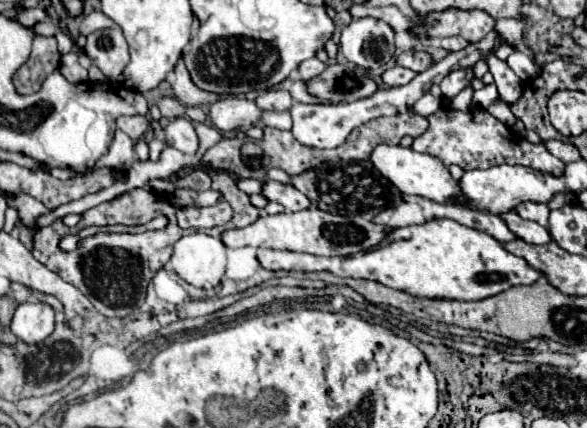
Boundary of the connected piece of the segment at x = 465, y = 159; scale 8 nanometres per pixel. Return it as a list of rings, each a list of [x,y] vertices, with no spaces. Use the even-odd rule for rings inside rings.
[[[442,106],[438,112],[428,116],[428,130],[414,138],[412,150],[428,152],[444,162],[444,166],[458,164],[462,170],[474,168],[490,168],[498,164],[522,164],[552,176],[560,176],[564,172],[564,162],[552,156],[544,144],[532,144],[526,138],[516,136],[510,128],[506,128],[500,120],[496,120],[486,110],[472,108],[468,112],[458,112],[450,106]]]

